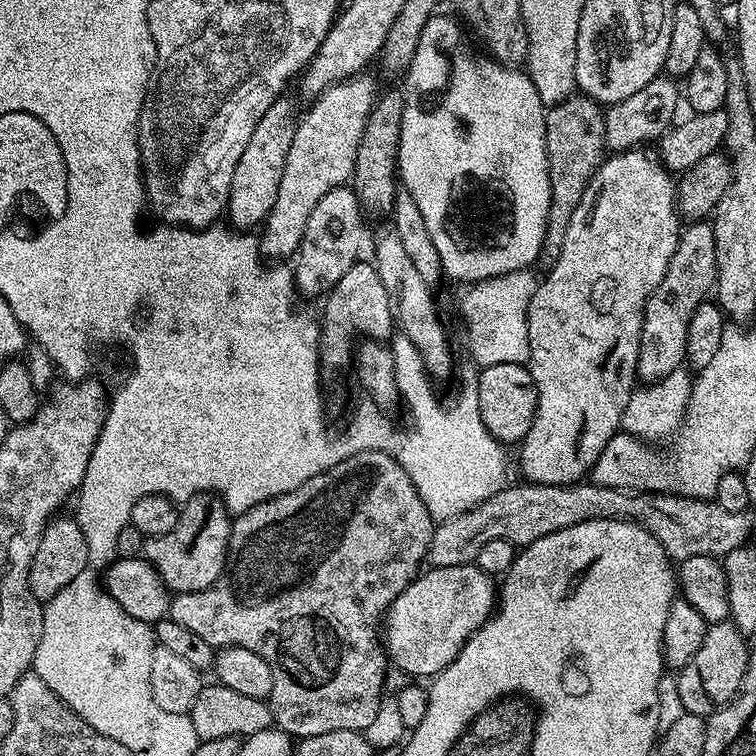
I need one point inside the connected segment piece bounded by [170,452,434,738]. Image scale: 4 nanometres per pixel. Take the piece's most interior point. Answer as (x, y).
(310, 576)

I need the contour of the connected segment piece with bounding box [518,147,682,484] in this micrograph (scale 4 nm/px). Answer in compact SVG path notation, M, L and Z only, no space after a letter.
M634 147L628 151L617 152L609 155L604 163L596 169L574 214L570 216L570 226L566 226L566 238L562 242L562 250L556 261L549 267L552 269L549 270L548 277L537 283L536 293L530 302L528 337L532 354L528 358L527 367L531 371L534 386L538 390L538 406L534 414L534 422L530 426L530 434L526 434L526 438L518 448L520 468L524 471L523 479L527 483L575 484L583 481L591 473L594 462L598 460L598 454L602 454L602 450L606 450L606 442L610 442L610 438L614 438L616 433L621 431L624 411L637 387L636 359L638 358L644 307L650 294L654 294L658 282L662 282L662 278L670 266L670 258L674 258L674 250L678 246L682 231L682 221L676 210L676 184L673 173L663 167L653 153L651 156L650 153L644 151L643 147Z

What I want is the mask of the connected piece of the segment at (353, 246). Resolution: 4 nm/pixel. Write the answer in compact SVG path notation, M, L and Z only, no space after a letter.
M351 187L330 190L314 206L310 222L306 222L306 234L302 234L299 252L295 253L294 275L296 287L301 293L320 292L327 294L330 289L361 259L360 247L364 244L364 216L360 200Z

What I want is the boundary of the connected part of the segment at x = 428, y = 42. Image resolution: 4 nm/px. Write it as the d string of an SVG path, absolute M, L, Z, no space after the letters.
M437 14L428 19L422 30L422 38L418 42L418 50L414 54L414 62L406 73L406 81L408 80L409 86L417 92L417 96L416 100L409 99L404 105L398 176L402 181L403 189L410 194L410 198L414 198L414 202L418 202L418 211L426 221L426 230L430 230L430 238L434 238L434 247L438 249L443 275L448 275L452 280L475 282L501 276L507 272L523 272L532 266L528 264L541 259L548 229L551 198L550 170L546 158L546 126L544 125L546 106L542 98L538 98L538 90L532 79L528 77L527 71L502 64L483 51L475 52L464 41L464 36L460 33L461 25L451 15L449 16Z

